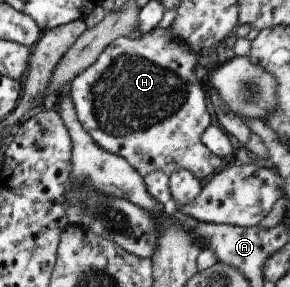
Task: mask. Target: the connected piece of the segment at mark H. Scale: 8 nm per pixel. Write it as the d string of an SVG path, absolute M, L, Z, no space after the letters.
M153 26L139 37L116 37L109 42L96 60L74 76L68 84L68 96L76 112L82 130L92 142L116 156L122 157L142 178L150 172L172 174L178 170L188 170L194 178L204 182L226 163L210 152L200 140L206 127L214 119L206 110L206 89L196 69L197 52L184 42L180 42L170 26Z

